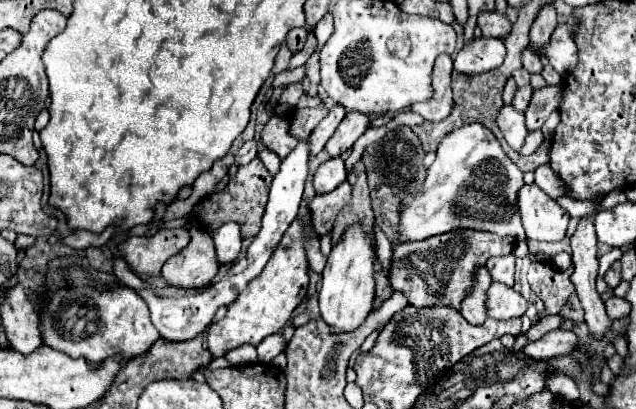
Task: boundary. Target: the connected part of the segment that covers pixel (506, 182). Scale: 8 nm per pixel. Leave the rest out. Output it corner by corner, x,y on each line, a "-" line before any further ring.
470,123
444,137
438,145
436,161
430,165
420,193
402,201
400,241
420,241
456,229
490,231
500,237
526,239
518,217
518,191
524,173
506,157
498,139
480,123

